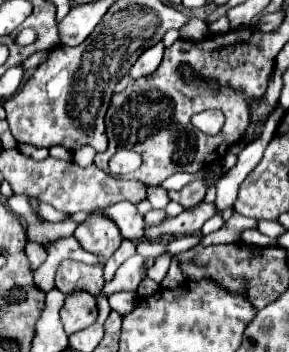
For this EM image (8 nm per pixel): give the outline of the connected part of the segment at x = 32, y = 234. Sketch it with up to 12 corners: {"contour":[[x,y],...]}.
{"contour":[[40,220],[26,224],[26,242],[48,246],[72,236],[78,222]]}

